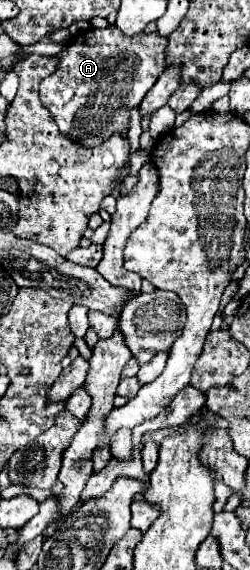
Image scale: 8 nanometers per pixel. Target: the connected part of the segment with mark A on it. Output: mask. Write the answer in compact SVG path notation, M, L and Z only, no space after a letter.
M109 26L105 30L93 28L81 34L81 40L69 44L59 54L59 68L41 82L39 92L41 102L47 110L51 110L51 116L63 134L69 134L69 138L83 142L83 146L97 146L111 134L123 132L129 126L131 108L137 108L141 104L141 98L145 98L145 94L153 88L161 76L161 70L165 70L167 38L163 38L159 32L125 36L121 30L117 30L117 26Z

